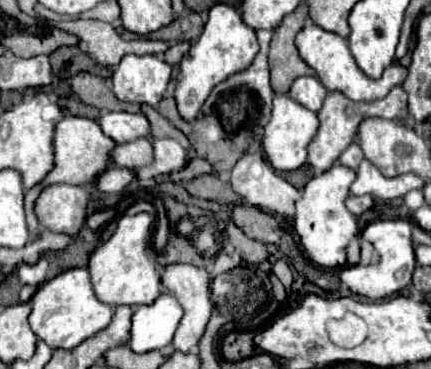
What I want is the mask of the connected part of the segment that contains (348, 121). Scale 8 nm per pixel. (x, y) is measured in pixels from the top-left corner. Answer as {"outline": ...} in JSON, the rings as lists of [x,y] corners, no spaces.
{"outline":[[[393,87],[391,93],[385,99],[379,101],[351,101],[345,95],[341,95],[339,91],[329,91],[327,99],[321,107],[319,115],[319,131],[315,141],[309,145],[309,165],[317,171],[317,173],[325,173],[329,167],[335,165],[335,161],[341,157],[341,153],[353,143],[359,123],[367,117],[389,117],[389,119],[401,119],[401,105],[403,105],[403,119],[407,117],[407,93],[403,91],[403,87]]]}

